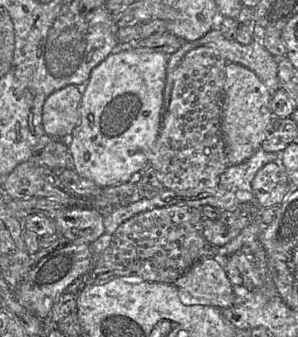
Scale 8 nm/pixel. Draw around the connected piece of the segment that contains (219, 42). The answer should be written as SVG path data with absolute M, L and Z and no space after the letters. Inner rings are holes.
M211 29L202 38L193 41L196 47L212 46L220 51L227 62L240 64L252 70L273 96L280 88L278 81L278 60L272 56L259 39L247 45L225 39L219 29Z

